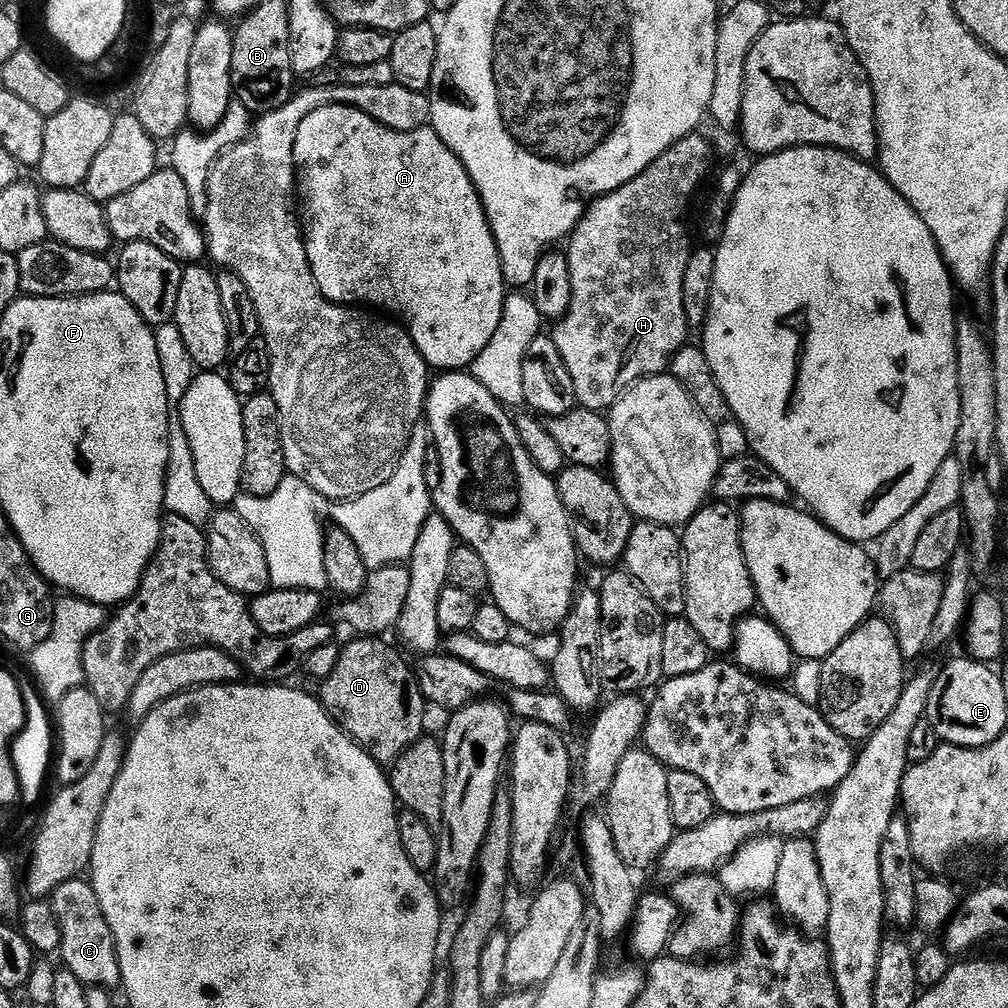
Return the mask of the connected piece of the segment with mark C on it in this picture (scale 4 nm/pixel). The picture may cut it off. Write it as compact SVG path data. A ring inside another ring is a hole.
M84 878L62 882L62 886L52 891L50 903L60 920L62 942L59 955L64 956L63 967L86 986L119 989L121 987L120 963L116 953L116 943L110 934L106 914L102 914L98 894L92 889L91 883Z

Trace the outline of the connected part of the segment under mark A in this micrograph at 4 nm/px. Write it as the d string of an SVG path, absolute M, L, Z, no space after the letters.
M331 104L314 110L298 126L298 134L294 142L294 162L296 163L298 204L302 209L304 243L308 246L310 270L314 274L314 282L318 282L318 290L322 290L324 297L327 300L333 300L335 304L367 306L369 309L379 310L395 318L407 328L414 346L422 354L429 369L467 369L474 362L474 358L478 358L478 354L486 350L486 342L494 338L494 330L498 330L498 322L502 322L506 285L502 274L500 251L496 245L488 215L482 206L478 190L466 166L462 166L458 154L454 154L454 150L450 150L446 142L438 138L438 134L431 126L399 132L382 126L374 118L362 114L362 110L347 108L345 104Z

